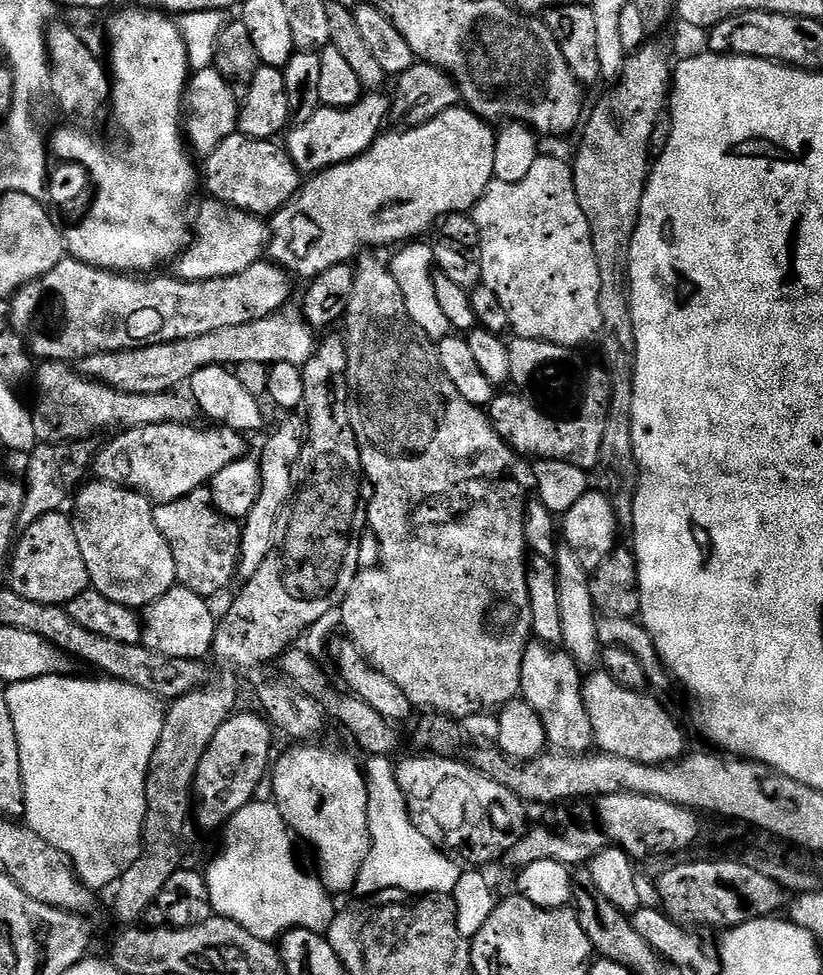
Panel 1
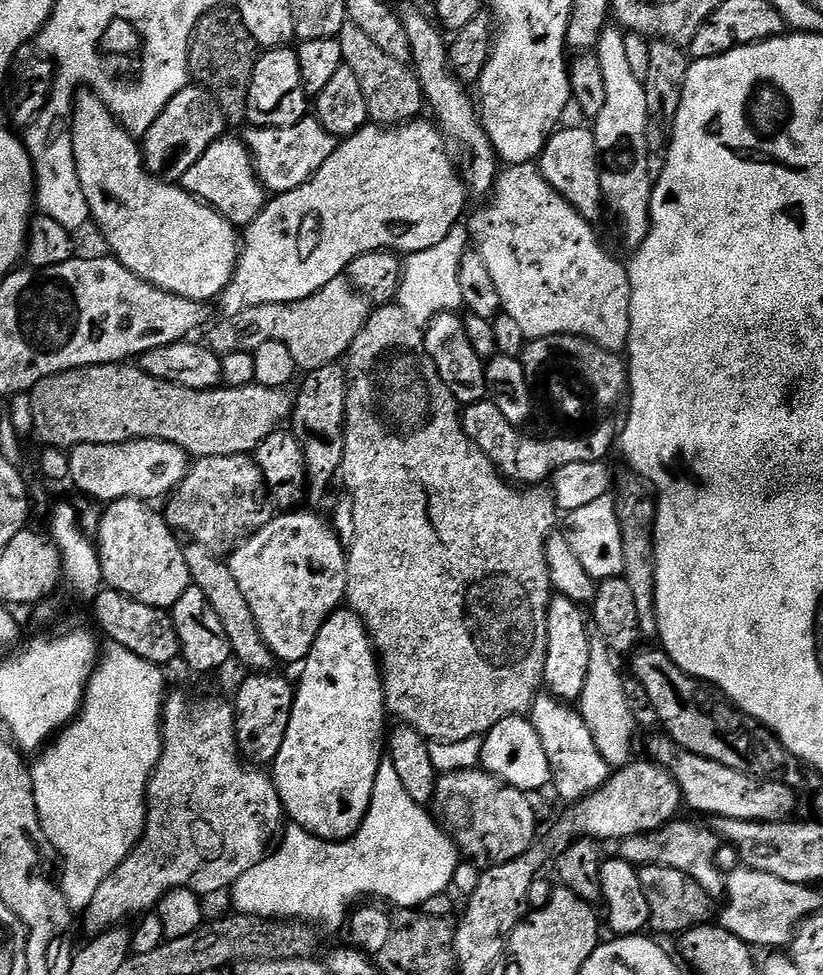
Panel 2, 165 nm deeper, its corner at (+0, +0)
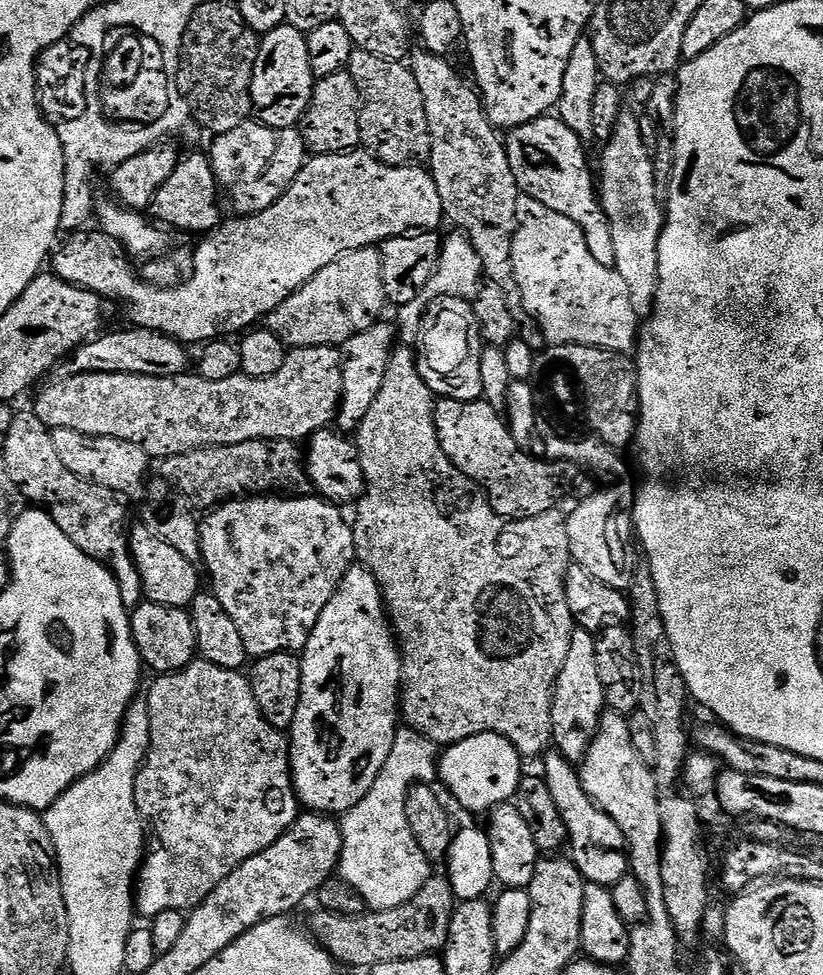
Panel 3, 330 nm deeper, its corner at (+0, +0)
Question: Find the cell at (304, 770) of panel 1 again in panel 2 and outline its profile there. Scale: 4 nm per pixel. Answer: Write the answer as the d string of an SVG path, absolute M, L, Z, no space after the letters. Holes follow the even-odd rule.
M337 610L332 613L327 622L318 630L318 638L314 638L314 646L310 654L302 662L304 673L300 676L300 685L297 683L292 698L292 713L290 714L290 726L286 730L286 738L282 738L282 750L278 750L274 763L270 768L270 775L276 782L276 789L280 800L284 803L284 810L289 821L292 820L310 836L317 836L320 840L348 840L355 836L362 826L366 814L372 805L374 794L374 782L378 778L380 761L386 756L386 727L384 728L384 716L386 717L386 705L384 702L384 681L378 663L378 657L373 649L372 640L364 629L364 623L358 618L358 614L351 610Z

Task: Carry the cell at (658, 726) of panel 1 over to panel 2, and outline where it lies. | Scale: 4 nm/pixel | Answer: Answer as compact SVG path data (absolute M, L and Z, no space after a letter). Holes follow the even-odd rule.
M659 734L648 744L647 754L656 764L664 768L678 784L683 796L683 803L704 816L716 816L720 820L753 820L754 822L791 821L796 812L797 793L778 780L763 780L750 774L742 774L738 770L730 770L730 766L722 766L722 762L714 762L710 758L702 758L674 742L671 736Z

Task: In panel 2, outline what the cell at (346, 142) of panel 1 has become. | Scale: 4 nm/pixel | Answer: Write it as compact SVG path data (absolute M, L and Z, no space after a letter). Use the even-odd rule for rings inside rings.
M305 118L294 126L285 128L257 128L248 126L243 129L242 139L252 156L252 165L258 178L269 193L289 192L306 183L322 166L326 158L334 154L337 137L330 135L315 118Z

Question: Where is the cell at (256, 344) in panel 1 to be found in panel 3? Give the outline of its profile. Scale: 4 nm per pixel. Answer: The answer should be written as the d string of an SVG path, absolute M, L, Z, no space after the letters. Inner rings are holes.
M379 247L346 250L330 266L322 266L318 274L310 282L306 282L282 306L278 306L266 318L267 331L272 332L289 349L309 348L310 346L342 346L350 338L362 334L367 328L377 327L380 315L388 304L388 296L384 292L382 282L382 262Z

